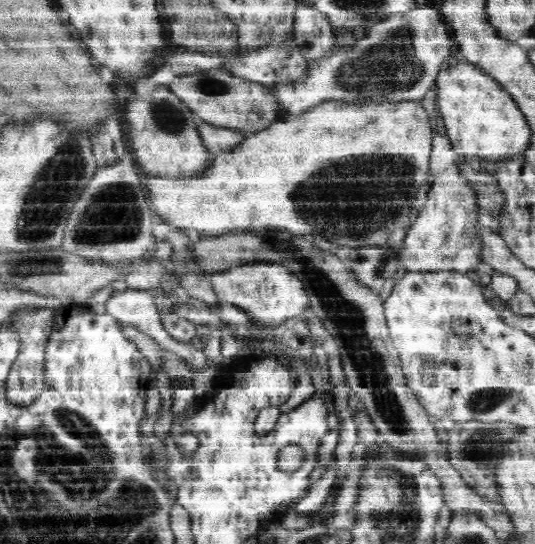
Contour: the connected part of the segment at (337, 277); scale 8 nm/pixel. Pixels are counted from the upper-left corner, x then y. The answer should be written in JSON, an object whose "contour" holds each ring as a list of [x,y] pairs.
{"contour":[[[264,226],[260,229],[244,228],[241,230],[226,230],[221,234],[192,234],[191,242],[185,245],[185,261],[193,263],[193,271],[195,275],[209,279],[212,275],[223,273],[232,268],[244,266],[246,264],[256,264],[258,261],[266,261],[266,263],[280,265],[293,273],[304,287],[304,291],[308,296],[309,303],[312,303],[310,309],[314,311],[313,315],[322,319],[326,324],[328,332],[338,341],[338,353],[342,357],[342,363],[346,365],[346,377],[348,377],[348,387],[356,391],[358,397],[362,397],[370,419],[374,421],[374,427],[380,431],[380,435],[384,437],[384,441],[388,443],[388,447],[392,447],[394,451],[400,451],[412,459],[418,459],[426,465],[426,469],[430,469],[438,479],[464,479],[458,469],[450,463],[450,453],[446,449],[446,445],[440,443],[434,425],[430,425],[426,411],[420,407],[420,403],[416,401],[416,397],[412,395],[412,391],[408,391],[406,383],[404,383],[404,375],[400,371],[400,357],[398,351],[392,345],[390,339],[390,331],[387,324],[386,314],[384,313],[384,303],[380,294],[367,287],[360,287],[360,284],[352,279],[352,273],[348,273],[348,265],[346,261],[342,261],[333,251],[324,251],[306,241],[306,237],[300,234],[294,234],[286,227]]]}

